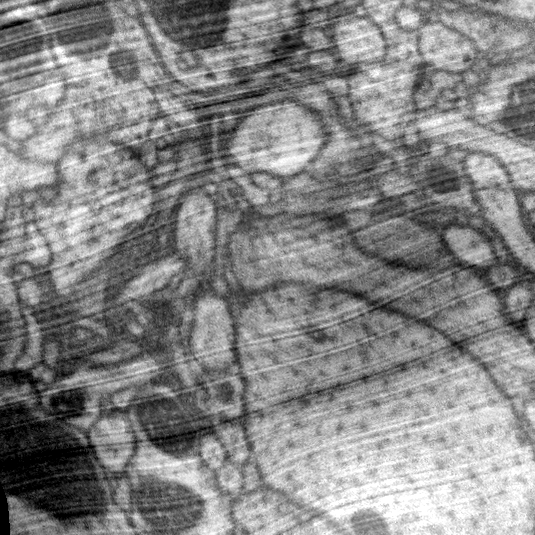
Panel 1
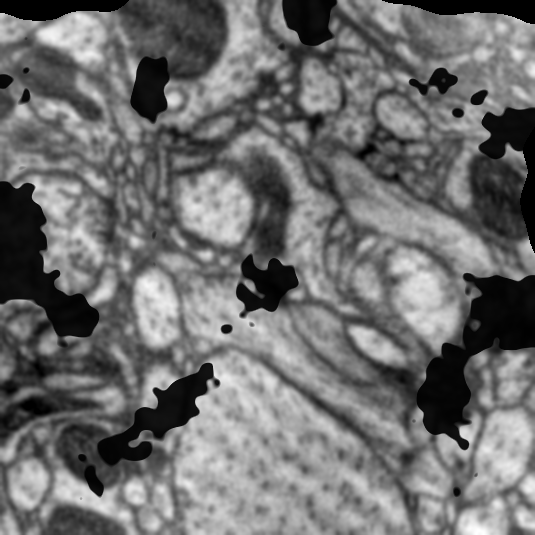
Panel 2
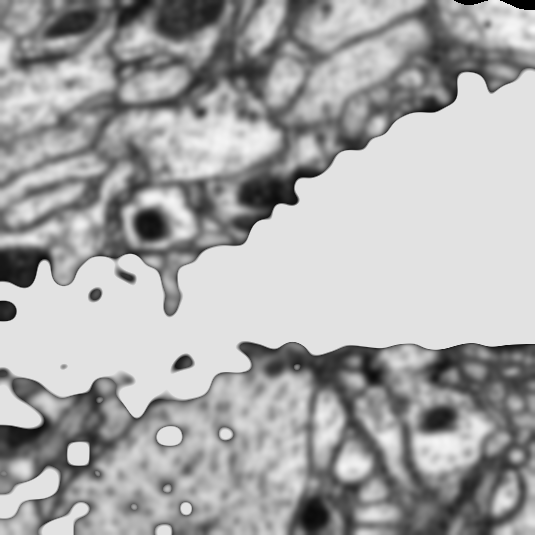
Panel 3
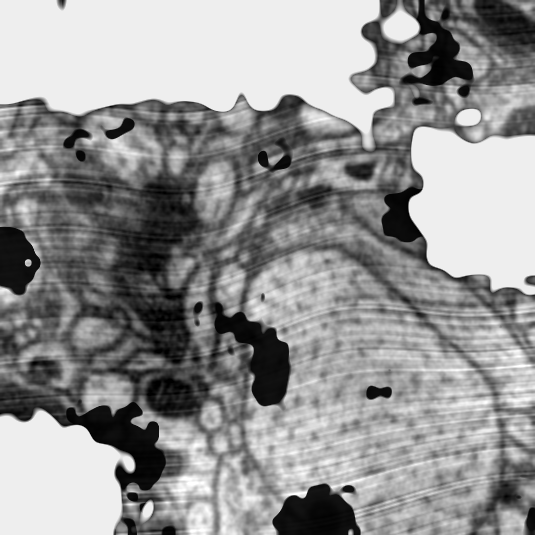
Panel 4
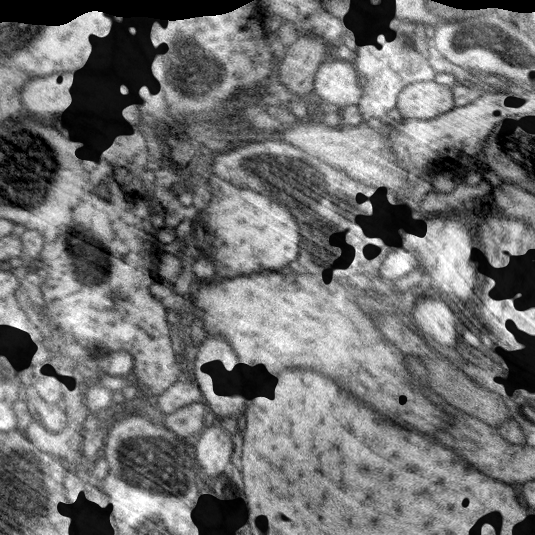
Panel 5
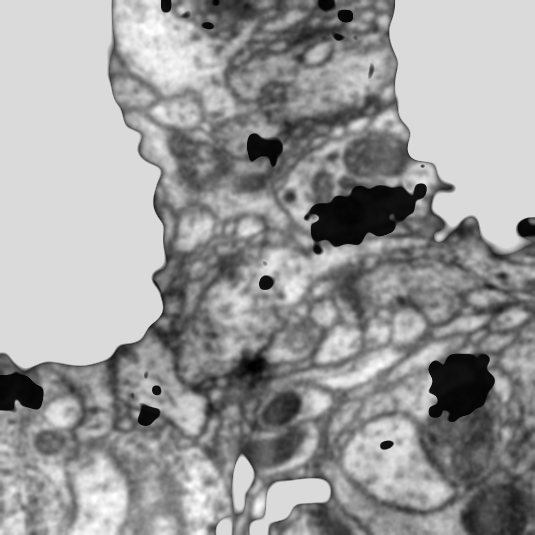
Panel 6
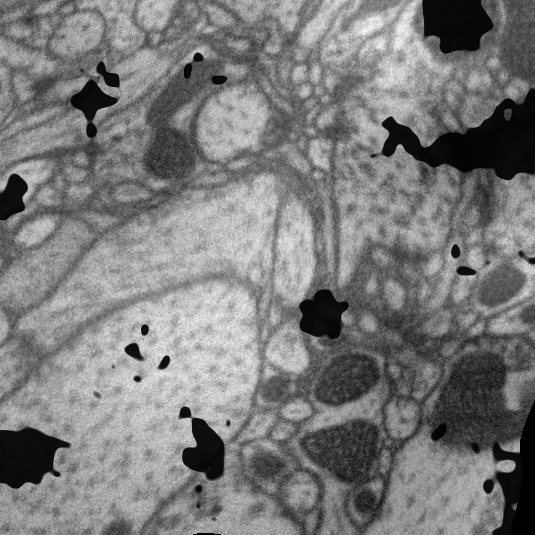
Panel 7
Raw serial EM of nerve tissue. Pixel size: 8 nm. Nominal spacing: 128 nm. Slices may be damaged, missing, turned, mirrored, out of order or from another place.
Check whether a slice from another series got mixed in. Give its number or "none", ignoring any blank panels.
6

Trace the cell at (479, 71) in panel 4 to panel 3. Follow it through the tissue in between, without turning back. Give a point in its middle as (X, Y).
(160, 85)

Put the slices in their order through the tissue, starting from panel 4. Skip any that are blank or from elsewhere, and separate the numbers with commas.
4, 1, 2, 7, 5, 3

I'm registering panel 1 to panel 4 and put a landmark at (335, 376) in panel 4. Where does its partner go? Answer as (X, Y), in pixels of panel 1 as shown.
(364, 397)

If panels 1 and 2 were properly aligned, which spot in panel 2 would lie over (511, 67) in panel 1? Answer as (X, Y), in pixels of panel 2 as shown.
(467, 147)

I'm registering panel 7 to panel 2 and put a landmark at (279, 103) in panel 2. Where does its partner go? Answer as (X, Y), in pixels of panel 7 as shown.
(181, 26)

